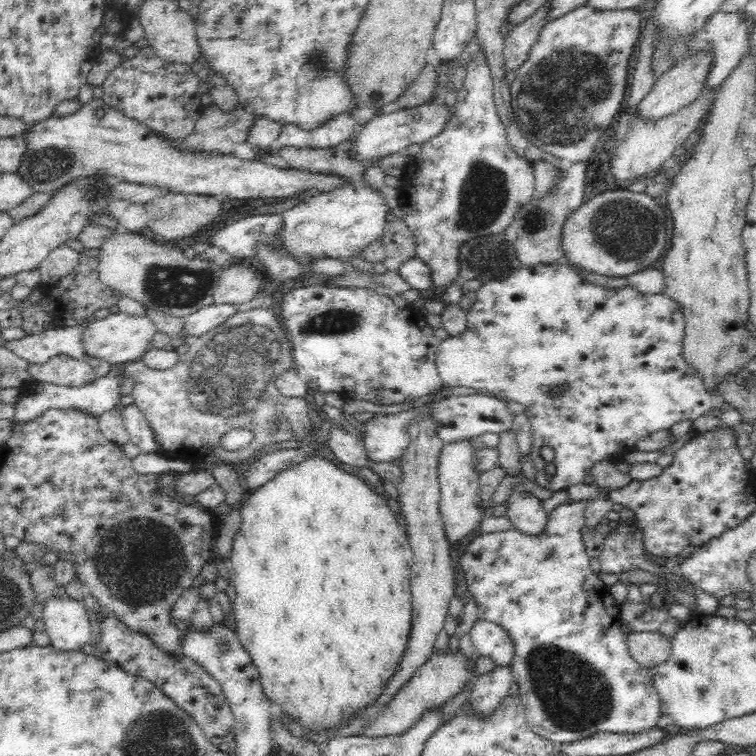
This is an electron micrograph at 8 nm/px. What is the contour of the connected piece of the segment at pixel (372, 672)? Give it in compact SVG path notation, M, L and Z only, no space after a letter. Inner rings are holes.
M320 453L308 455L304 460L276 474L274 478L268 479L256 488L253 494L245 497L245 503L239 508L239 512L240 530L234 536L232 556L228 563L230 583L237 593L232 604L236 616L236 634L260 674L264 695L270 702L299 722L306 731L335 733L342 725L349 723L350 718L356 713L363 711L366 705L373 703L387 681L400 668L400 659L410 634L413 610L410 588L413 551L405 532L406 528L398 514L386 505L380 490L339 468L333 458L328 460Z

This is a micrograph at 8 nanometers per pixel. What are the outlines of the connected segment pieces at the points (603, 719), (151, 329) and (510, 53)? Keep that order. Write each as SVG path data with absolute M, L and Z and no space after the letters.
M586 500L573 501L571 504L557 506L548 514L548 522L544 531L539 536L527 536L512 528L503 532L474 534L464 548L460 558L460 570L466 576L466 584L470 594L478 604L477 618L491 623L499 624L511 636L514 643L514 654L512 657L511 672L515 682L519 686L519 699L524 705L524 712L527 726L532 732L543 736L555 744L571 743L575 740L582 740L596 732L614 732L616 734L636 734L646 728L654 728L658 718L661 717L660 697L653 683L650 668L641 666L630 654L627 634L622 631L620 615L620 604L616 603L606 586L596 572L590 567L591 558L588 557L584 541L582 541L582 528L584 527L584 512L589 502Z
M127 313L99 314L86 326L82 345L84 351L92 357L103 358L111 365L120 365L138 361L151 348L153 337L159 332L148 315L137 316Z
M550 1L538 10L517 24L506 36L504 40L504 67L506 71L517 70L530 56L530 50L538 40L542 26L548 16Z

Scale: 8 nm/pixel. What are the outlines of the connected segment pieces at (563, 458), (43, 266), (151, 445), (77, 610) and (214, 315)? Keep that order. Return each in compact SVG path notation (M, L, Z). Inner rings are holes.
M558 261L552 264L537 264L516 268L502 280L491 280L490 282L483 280L483 284L476 291L476 294L476 302L467 311L466 332L460 334L460 336L452 337L443 334L442 342L437 348L436 364L442 386L476 388L476 390L481 390L484 394L497 396L505 402L507 398L507 400L514 400L514 402L524 406L524 414L528 417L532 429L532 452L530 455L536 467L535 482L542 488L558 492L558 490L567 489L572 485L578 484L583 481L586 474L589 474L589 468L592 468L594 463L599 463L604 459L612 461L622 460L622 456L627 452L636 450L635 444L639 438L651 432L669 430L676 422L682 420L696 420L699 416L716 410L716 408L723 410L717 417L722 422L729 424L729 426L738 426L743 422L739 411L730 403L727 403L722 395L706 386L704 379L684 360L684 355L682 355L686 324L684 313L680 310L680 304L663 292L656 294L641 293L630 285L614 289L597 286L592 284L592 282L586 281L576 272L576 268L573 268L568 262ZM558 384L566 384L568 388L561 395L552 397L550 391ZM543 446L550 446L555 452L552 464L554 464L556 472L551 477L546 476L544 468L546 468L547 463L540 456L540 449Z
M64 244L51 250L39 264L41 286L49 287L74 270L79 263L79 254L80 252Z
M136 404L120 407L123 423L129 434L130 443L136 445L140 452L153 452L162 456L160 446L156 442L153 430L148 424L146 415L140 411Z
M67 595L50 598L44 606L43 615L49 645L58 650L80 651L94 635L83 601L73 600Z
M218 304L202 306L200 310L195 310L192 314L184 317L184 336L193 339L222 324L229 316L239 310L236 304Z

